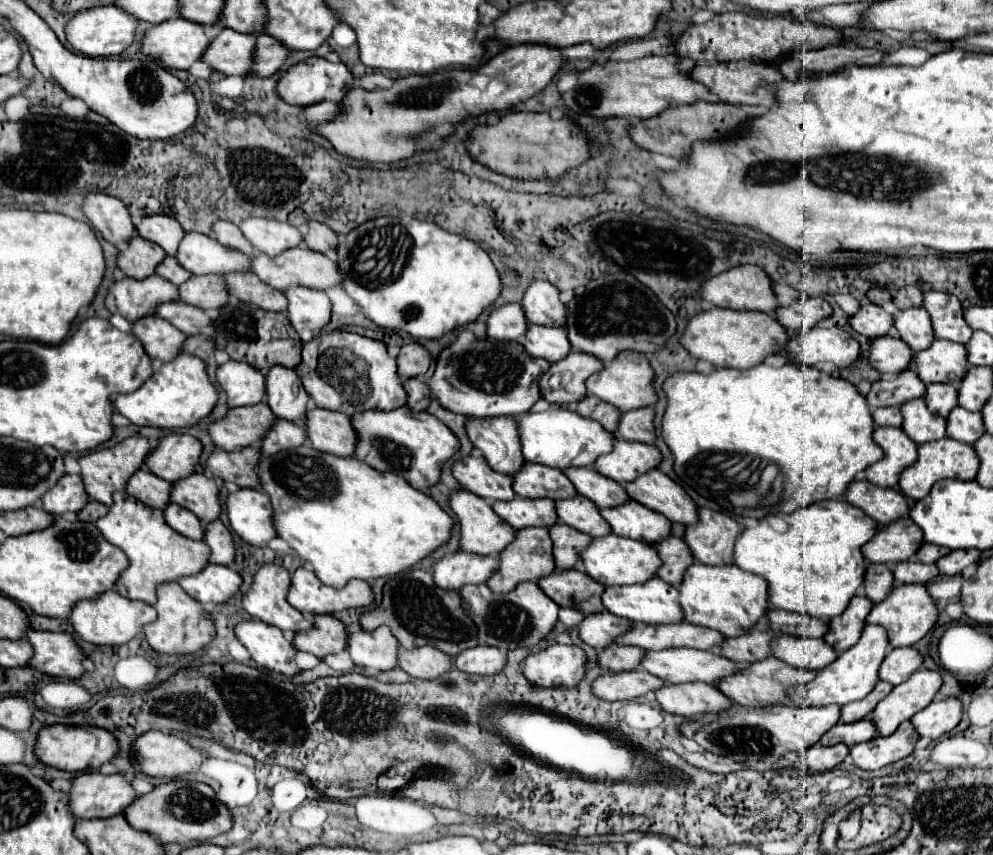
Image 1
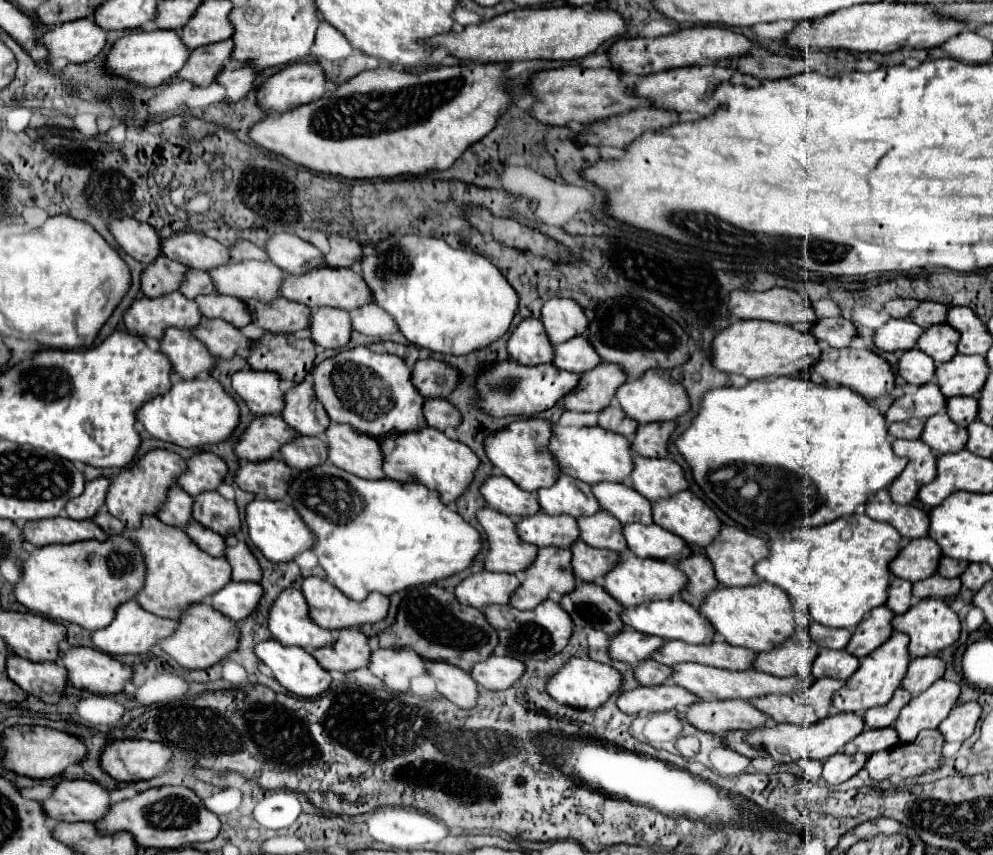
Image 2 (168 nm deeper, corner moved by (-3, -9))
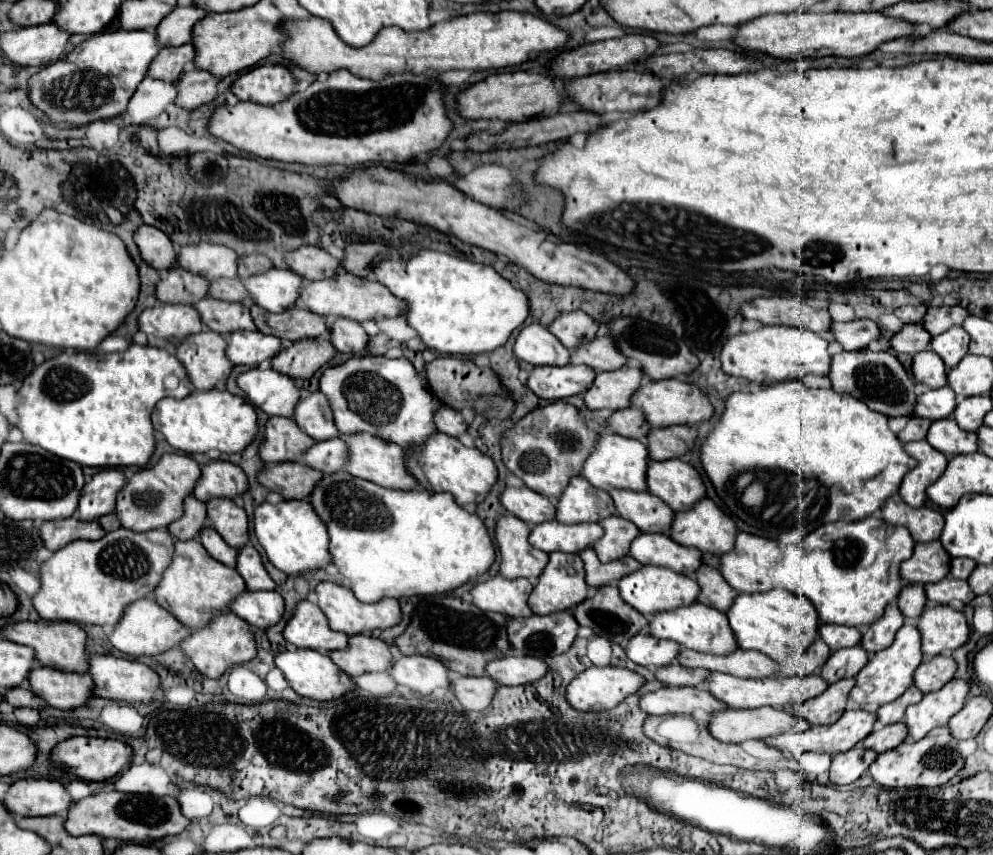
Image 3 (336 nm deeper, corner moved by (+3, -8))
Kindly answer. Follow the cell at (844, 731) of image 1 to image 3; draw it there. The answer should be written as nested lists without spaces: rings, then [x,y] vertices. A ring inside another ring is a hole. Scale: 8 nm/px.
[[[902,722],[898,724],[890,724],[890,726],[882,726],[874,732],[870,732],[862,742],[858,742],[856,746],[860,748],[870,748],[874,752],[886,752],[886,750],[892,750],[896,748],[900,742],[904,742],[904,738],[908,736],[908,730]]]

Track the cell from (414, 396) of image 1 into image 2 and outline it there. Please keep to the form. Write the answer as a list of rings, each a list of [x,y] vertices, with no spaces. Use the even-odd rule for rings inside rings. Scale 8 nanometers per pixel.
[[[434,397],[426,399],[424,417],[430,427],[440,431],[446,431],[448,427],[456,429],[462,423],[462,413],[452,403],[448,403],[446,399],[434,399]]]

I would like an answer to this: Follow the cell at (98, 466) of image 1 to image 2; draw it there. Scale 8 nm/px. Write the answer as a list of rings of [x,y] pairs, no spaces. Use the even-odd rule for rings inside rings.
[[[154,449],[146,453],[144,459],[140,459],[134,467],[122,469],[122,473],[112,481],[110,491],[106,495],[106,507],[108,511],[118,517],[128,529],[136,529],[142,523],[144,515],[158,515],[162,509],[166,495],[170,487],[176,485],[176,479],[182,475],[182,471],[188,467],[188,463],[170,451],[164,449]]]

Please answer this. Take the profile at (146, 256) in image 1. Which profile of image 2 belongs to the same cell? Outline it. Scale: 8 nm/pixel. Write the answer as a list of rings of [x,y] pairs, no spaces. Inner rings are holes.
[[[160,255],[152,265],[148,265],[142,273],[142,291],[146,297],[168,295],[180,289],[188,267],[176,263],[164,255]]]

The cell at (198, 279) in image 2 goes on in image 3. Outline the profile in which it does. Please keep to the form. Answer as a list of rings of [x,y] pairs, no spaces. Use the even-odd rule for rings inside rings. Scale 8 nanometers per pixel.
[[[218,278],[212,280],[208,286],[208,296],[218,298],[218,300],[230,300],[230,302],[252,302],[250,296],[242,290],[242,284],[238,278]]]

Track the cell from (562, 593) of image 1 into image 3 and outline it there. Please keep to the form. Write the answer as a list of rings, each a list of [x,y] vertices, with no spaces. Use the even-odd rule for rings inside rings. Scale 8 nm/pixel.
[[[612,584],[596,588],[586,600],[582,600],[578,606],[572,608],[572,616],[576,618],[576,622],[580,626],[592,628],[594,634],[598,634],[598,636],[608,636],[608,640],[612,640],[614,644],[620,644],[622,648],[626,646],[626,642],[634,634],[642,632],[648,626],[648,620],[642,614],[638,614],[638,610],[634,610],[630,604],[622,602],[622,598],[618,594],[618,588],[612,586]]]

